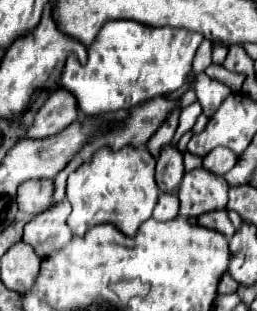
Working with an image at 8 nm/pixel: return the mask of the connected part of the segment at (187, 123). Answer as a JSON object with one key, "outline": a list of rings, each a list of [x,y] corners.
{"outline":[[[195,102],[195,104],[187,106],[187,108],[181,112],[181,116],[179,116],[179,126],[177,126],[177,130],[171,144],[177,144],[181,136],[183,136],[187,130],[191,130],[191,128],[193,128],[193,124],[195,124],[195,122],[197,122],[197,118],[199,118],[199,114],[201,114],[201,106],[199,106],[199,102]]]}

